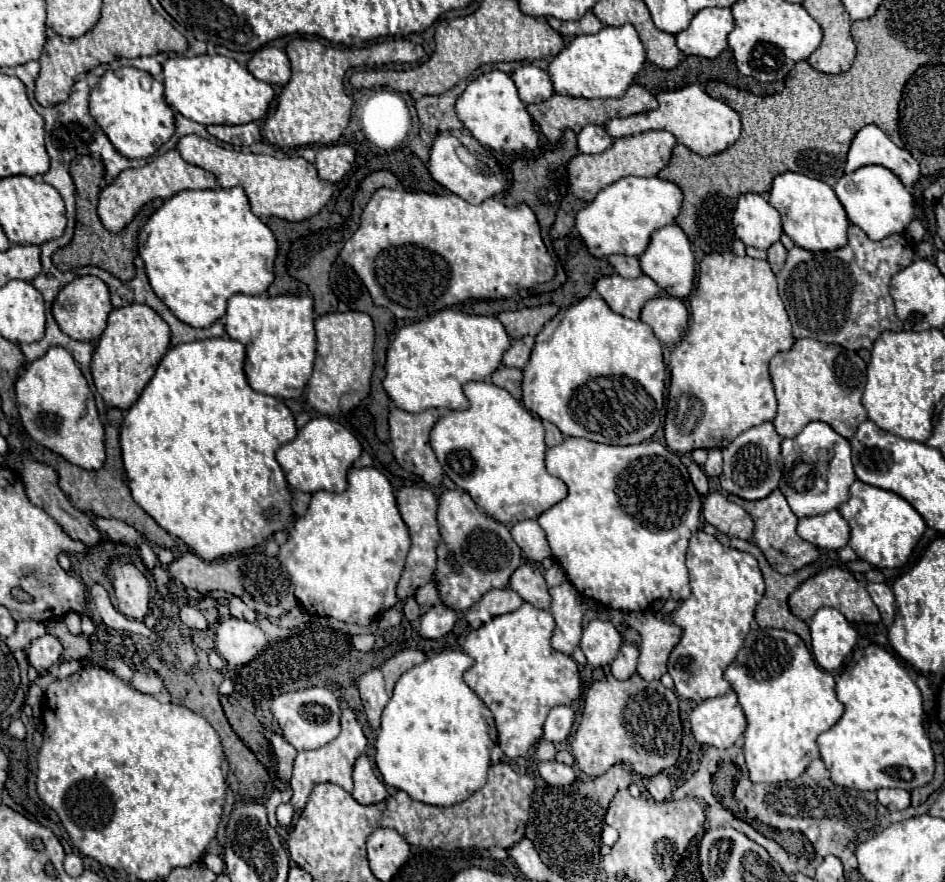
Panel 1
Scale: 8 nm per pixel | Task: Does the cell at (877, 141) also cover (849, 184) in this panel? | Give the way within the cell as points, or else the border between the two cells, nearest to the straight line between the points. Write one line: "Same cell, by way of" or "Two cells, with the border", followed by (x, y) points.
Two cells, with the border (846, 173), (855, 172), (855, 170), (863, 168), (863, 166), (885, 166), (885, 168), (898, 175), (902, 179), (903, 184), (912, 190)

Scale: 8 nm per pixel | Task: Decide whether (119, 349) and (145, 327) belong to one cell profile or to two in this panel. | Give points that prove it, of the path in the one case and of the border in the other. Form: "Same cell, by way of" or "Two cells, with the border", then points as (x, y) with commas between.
Same cell, by way of (133, 339)

